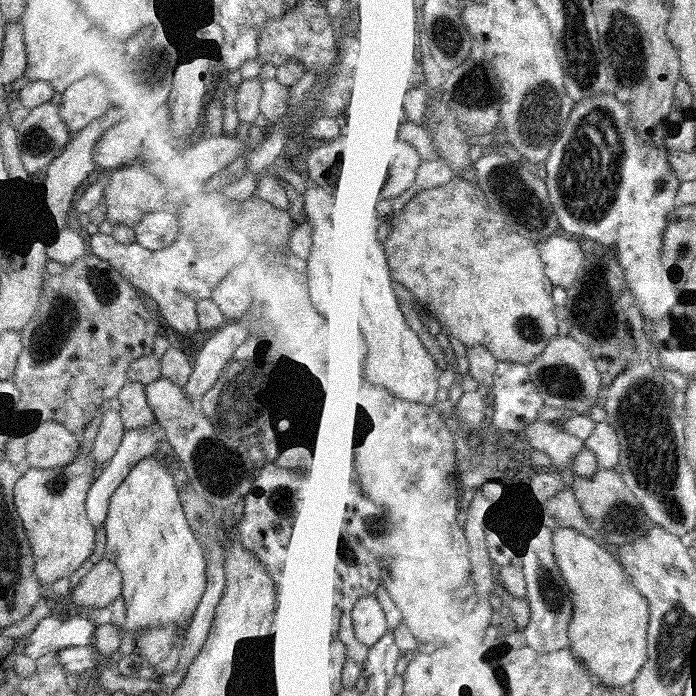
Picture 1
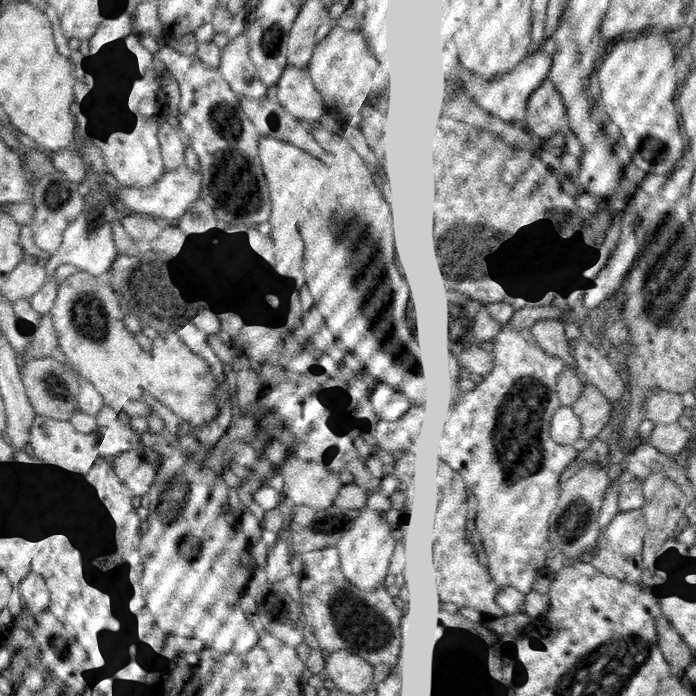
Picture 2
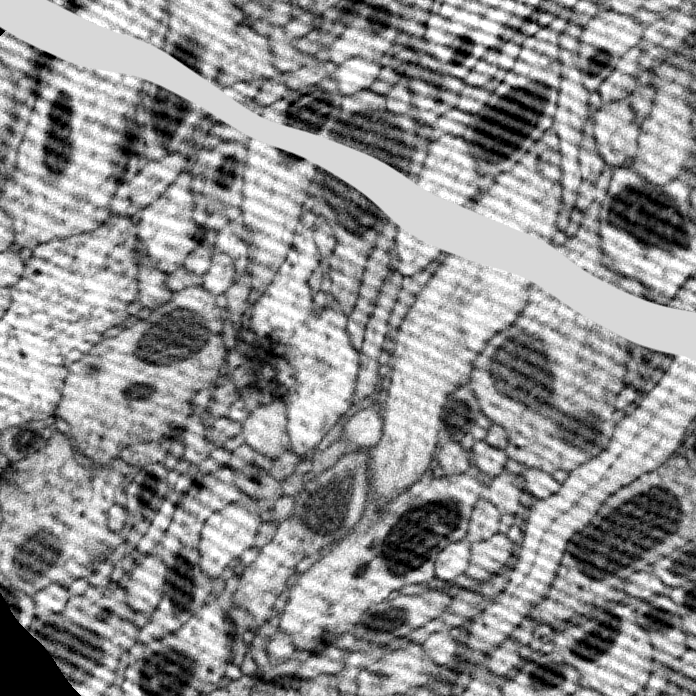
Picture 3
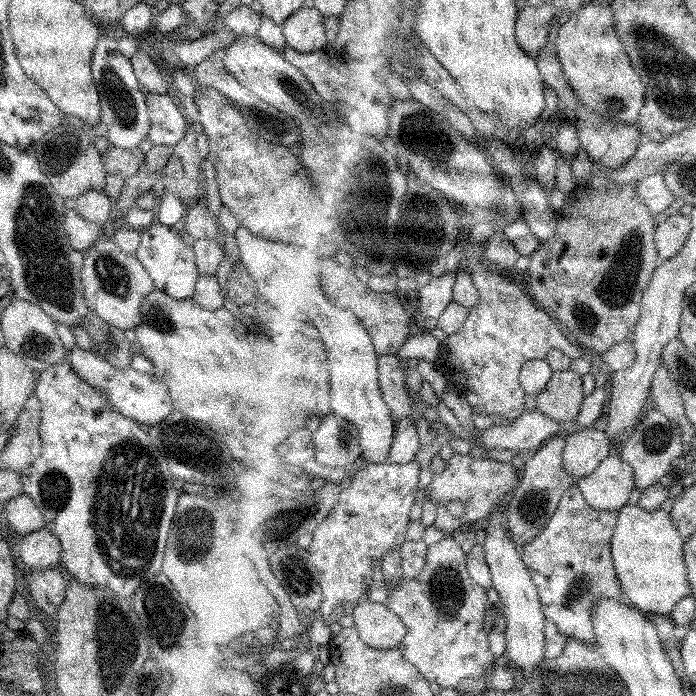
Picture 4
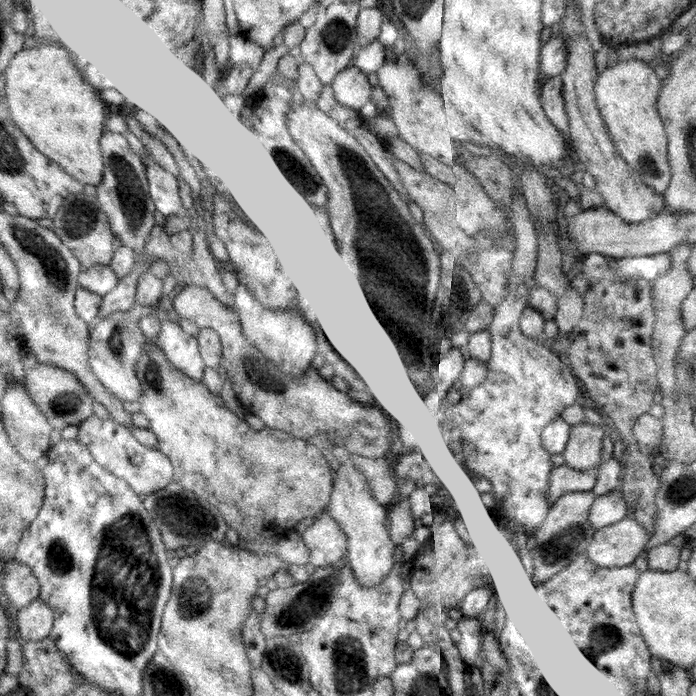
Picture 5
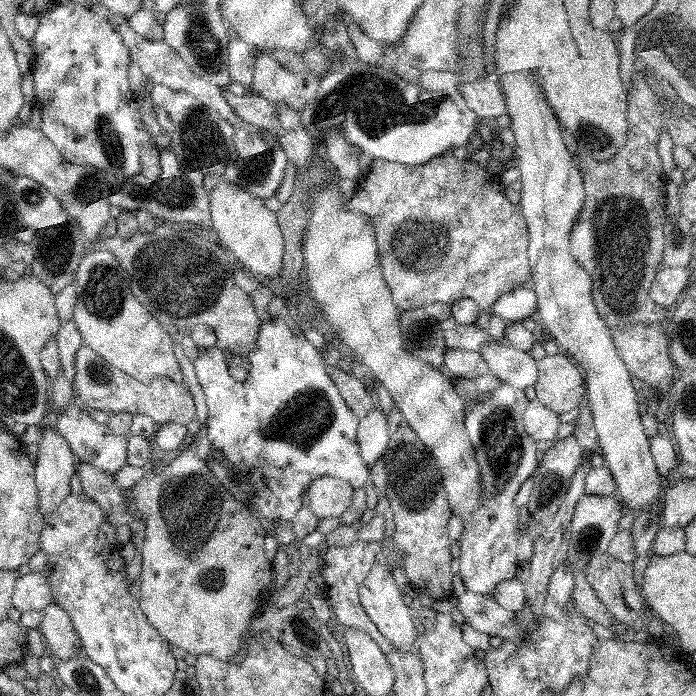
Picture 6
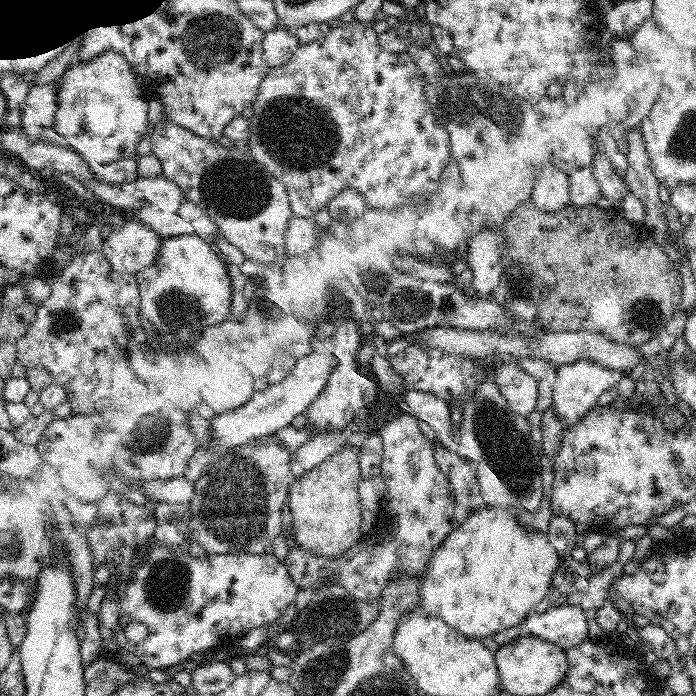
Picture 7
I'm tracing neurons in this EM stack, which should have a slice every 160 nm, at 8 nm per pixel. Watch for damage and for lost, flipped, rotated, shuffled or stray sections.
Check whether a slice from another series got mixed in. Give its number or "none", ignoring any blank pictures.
7

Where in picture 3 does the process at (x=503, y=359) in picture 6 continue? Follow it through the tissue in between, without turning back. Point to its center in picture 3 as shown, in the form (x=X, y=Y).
(x=485, y=523)

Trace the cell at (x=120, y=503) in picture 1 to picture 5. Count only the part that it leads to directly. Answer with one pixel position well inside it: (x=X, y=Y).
(x=489, y=29)

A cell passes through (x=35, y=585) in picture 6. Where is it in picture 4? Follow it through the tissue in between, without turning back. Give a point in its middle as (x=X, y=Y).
(x=24, y=516)

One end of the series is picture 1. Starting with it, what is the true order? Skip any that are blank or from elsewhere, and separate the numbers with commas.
1, 4, 5, 2, 3, 6

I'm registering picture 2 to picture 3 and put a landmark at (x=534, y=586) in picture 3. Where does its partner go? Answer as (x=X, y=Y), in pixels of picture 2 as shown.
(x=649, y=382)

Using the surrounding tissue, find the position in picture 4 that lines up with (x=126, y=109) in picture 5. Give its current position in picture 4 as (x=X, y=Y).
(x=124, y=31)

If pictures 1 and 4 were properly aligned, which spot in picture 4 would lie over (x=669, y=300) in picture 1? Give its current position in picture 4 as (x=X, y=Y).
(x=36, y=371)

